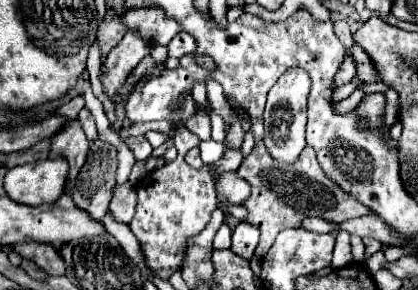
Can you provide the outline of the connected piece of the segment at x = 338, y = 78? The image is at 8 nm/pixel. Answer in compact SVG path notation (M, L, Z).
M344 59L344 63L340 65L338 73L334 75L334 83L332 83L332 87L342 87L342 85L350 83L352 77L354 77L354 73L356 73L356 65L352 63L352 59Z

